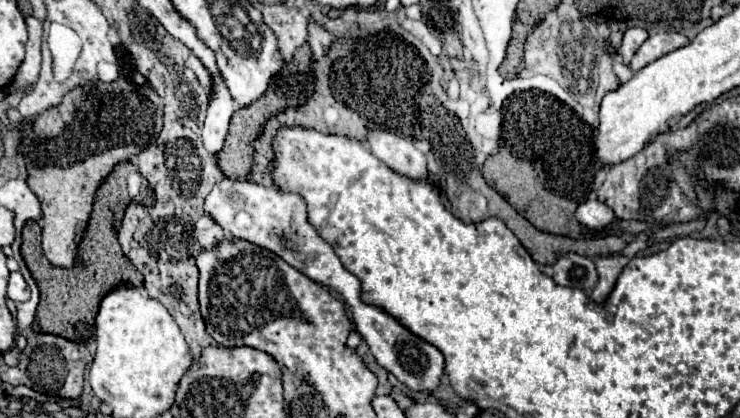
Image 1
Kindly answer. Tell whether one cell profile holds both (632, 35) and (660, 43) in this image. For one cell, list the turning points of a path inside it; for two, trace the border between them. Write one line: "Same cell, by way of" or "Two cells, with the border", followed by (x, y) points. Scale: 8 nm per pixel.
Two cells, with the border (629, 65), (634, 54), (649, 38), (651, 32)

